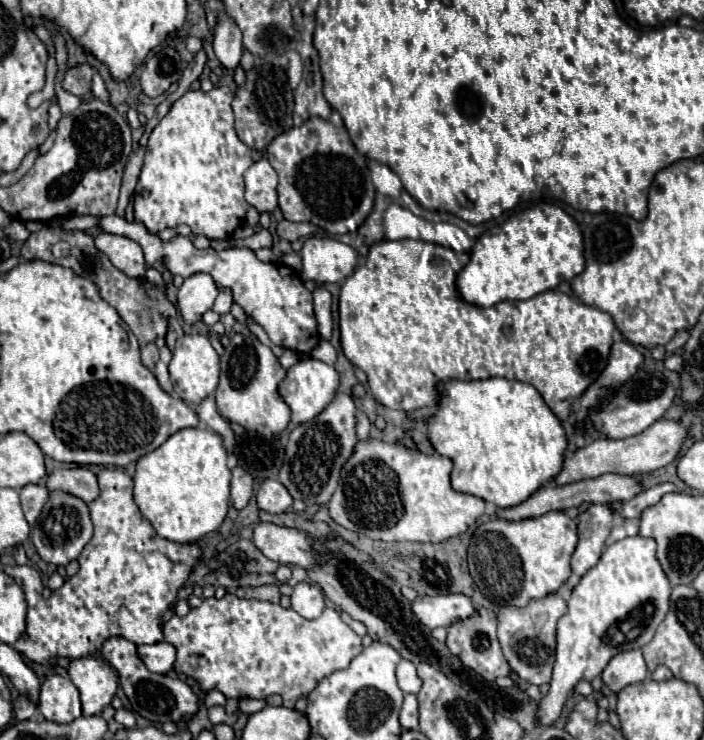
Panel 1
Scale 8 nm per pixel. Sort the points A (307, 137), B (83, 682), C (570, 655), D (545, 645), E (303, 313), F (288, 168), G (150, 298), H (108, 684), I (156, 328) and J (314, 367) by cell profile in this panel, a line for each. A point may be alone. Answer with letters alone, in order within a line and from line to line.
A F
B H
C
D
E
G I
J

